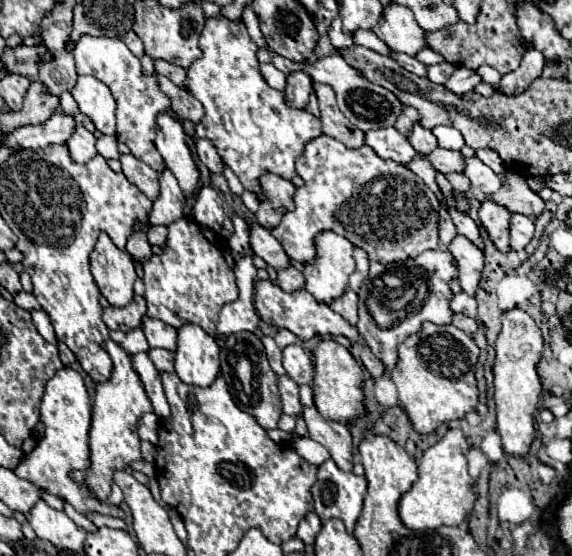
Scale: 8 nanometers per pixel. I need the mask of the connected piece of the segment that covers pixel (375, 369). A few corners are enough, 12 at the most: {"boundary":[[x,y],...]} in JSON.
{"boundary":[[363,348],[361,362],[373,378],[383,376],[381,362]]}

